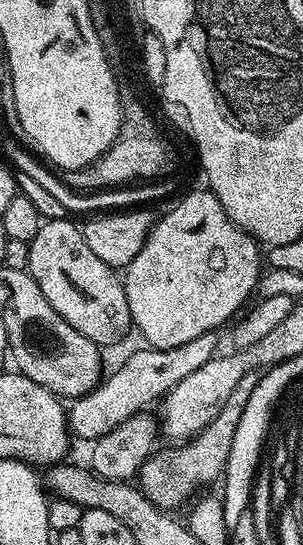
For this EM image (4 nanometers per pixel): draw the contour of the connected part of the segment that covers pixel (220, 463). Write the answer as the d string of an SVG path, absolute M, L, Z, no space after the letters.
M259 372L245 374L245 378L237 382L233 394L229 394L217 418L209 422L209 426L200 436L178 446L167 446L171 448L160 447L158 451L148 456L139 470L137 484L157 507L176 510L175 508L181 507L183 503L186 505L200 491L198 488L202 484L211 484L224 475L226 460L229 458L230 446L233 443L233 434L237 434L237 422L241 422L241 414L245 414L245 406L249 406L249 398L253 398L253 390L257 390L259 378Z

